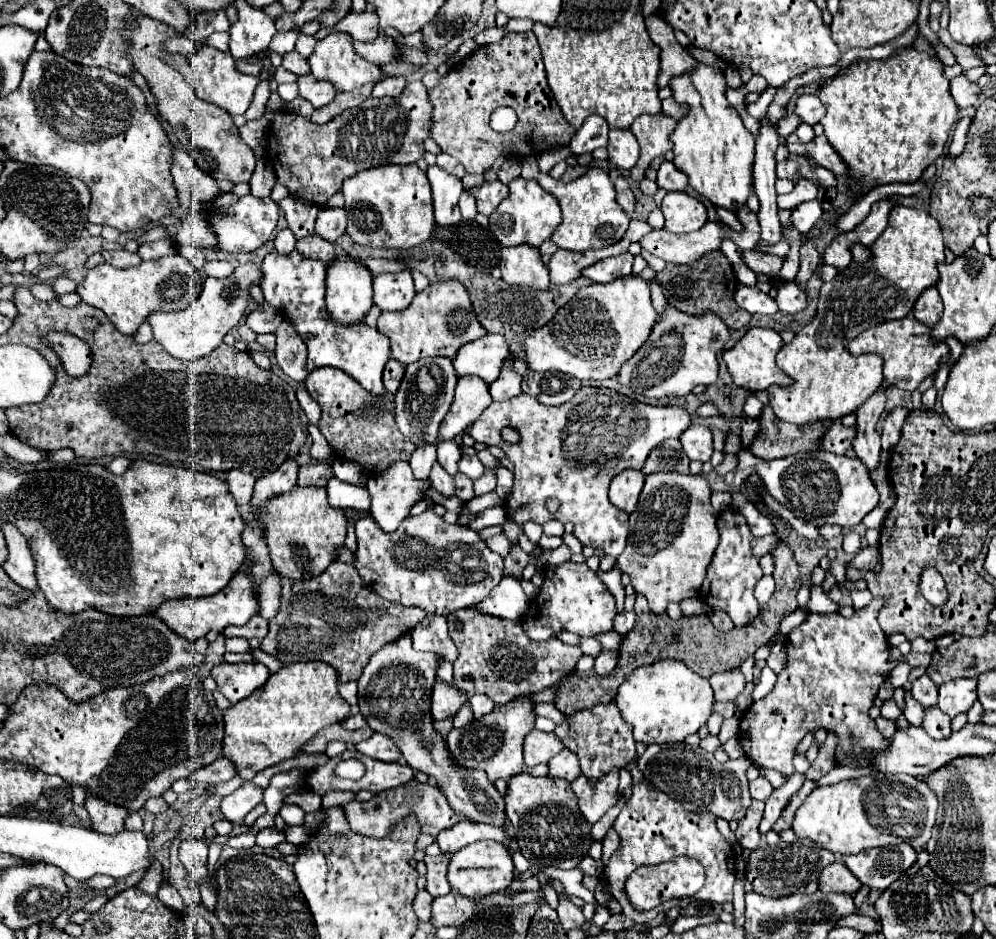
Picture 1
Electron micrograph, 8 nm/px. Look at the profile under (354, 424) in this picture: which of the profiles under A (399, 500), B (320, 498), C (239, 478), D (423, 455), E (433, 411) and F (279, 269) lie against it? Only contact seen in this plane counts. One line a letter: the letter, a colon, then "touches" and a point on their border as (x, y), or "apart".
A: touches (388, 467)
B: apart
C: apart
D: touches (412, 453)
E: touches (396, 423)
F: touches (352, 378)

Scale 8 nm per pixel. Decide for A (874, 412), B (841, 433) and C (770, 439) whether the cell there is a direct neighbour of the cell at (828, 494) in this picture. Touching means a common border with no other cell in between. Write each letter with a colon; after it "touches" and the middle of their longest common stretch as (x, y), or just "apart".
A: touches (862, 463)
B: touches (831, 452)
C: touches (781, 456)

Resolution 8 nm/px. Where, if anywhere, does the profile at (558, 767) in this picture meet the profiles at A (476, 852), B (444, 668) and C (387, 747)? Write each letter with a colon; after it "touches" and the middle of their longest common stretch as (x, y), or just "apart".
A: apart
B: apart
C: apart

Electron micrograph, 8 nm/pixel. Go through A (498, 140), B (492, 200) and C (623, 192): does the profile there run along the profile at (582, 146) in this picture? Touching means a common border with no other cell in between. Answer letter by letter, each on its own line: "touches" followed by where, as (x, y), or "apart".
A: touches (572, 137)
B: apart
C: apart

